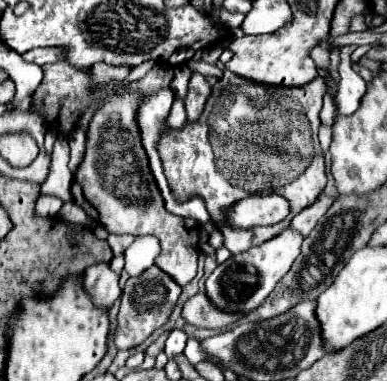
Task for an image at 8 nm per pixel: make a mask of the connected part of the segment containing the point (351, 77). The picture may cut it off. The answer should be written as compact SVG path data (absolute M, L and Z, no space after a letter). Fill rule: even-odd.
M345 45L339 47L339 75L341 75L341 83L339 83L339 91L337 91L337 111L341 115L353 115L359 107L361 97L365 95L367 83L353 71L353 61L351 61L351 53L355 51L355 45Z

